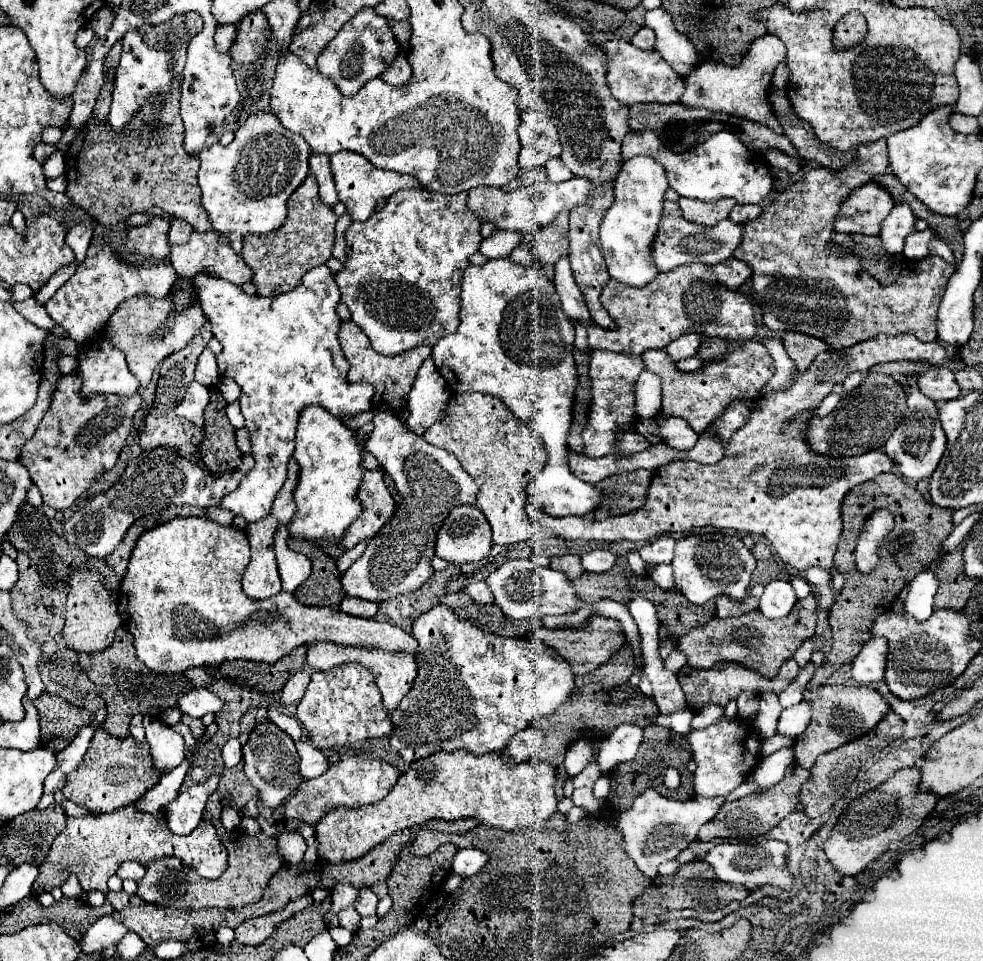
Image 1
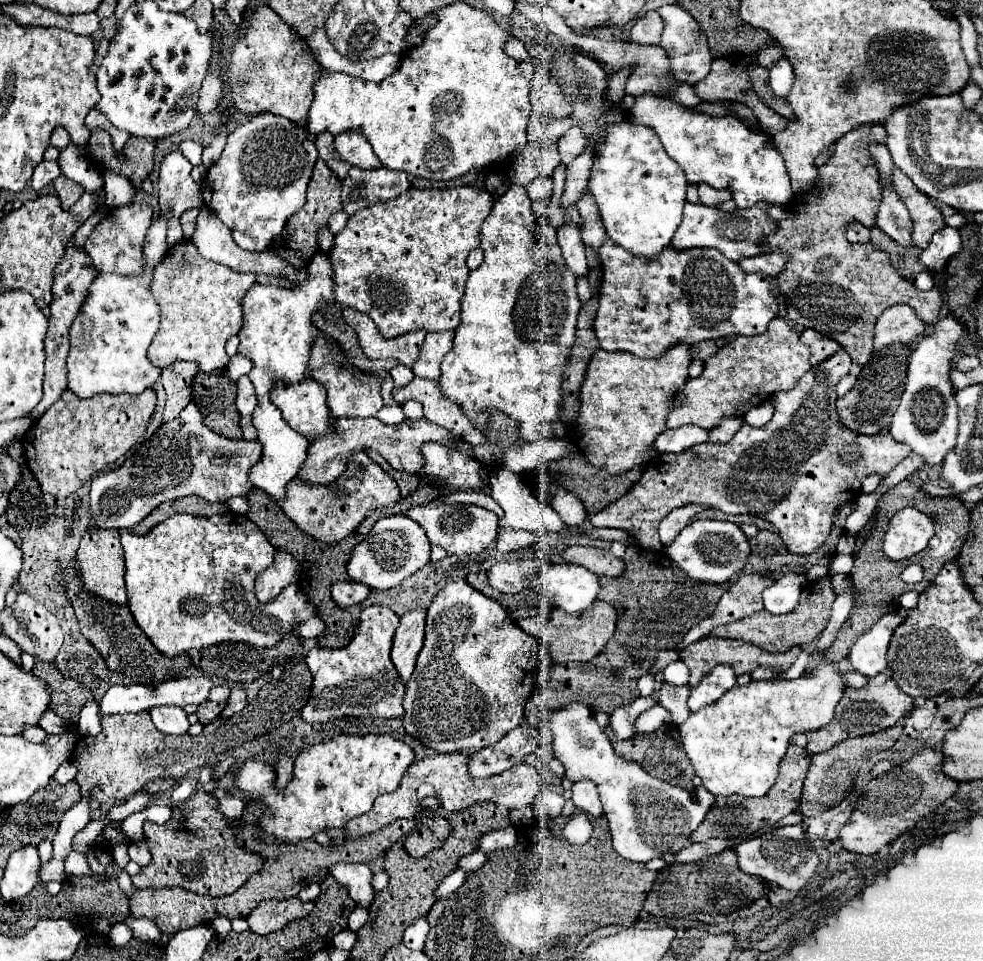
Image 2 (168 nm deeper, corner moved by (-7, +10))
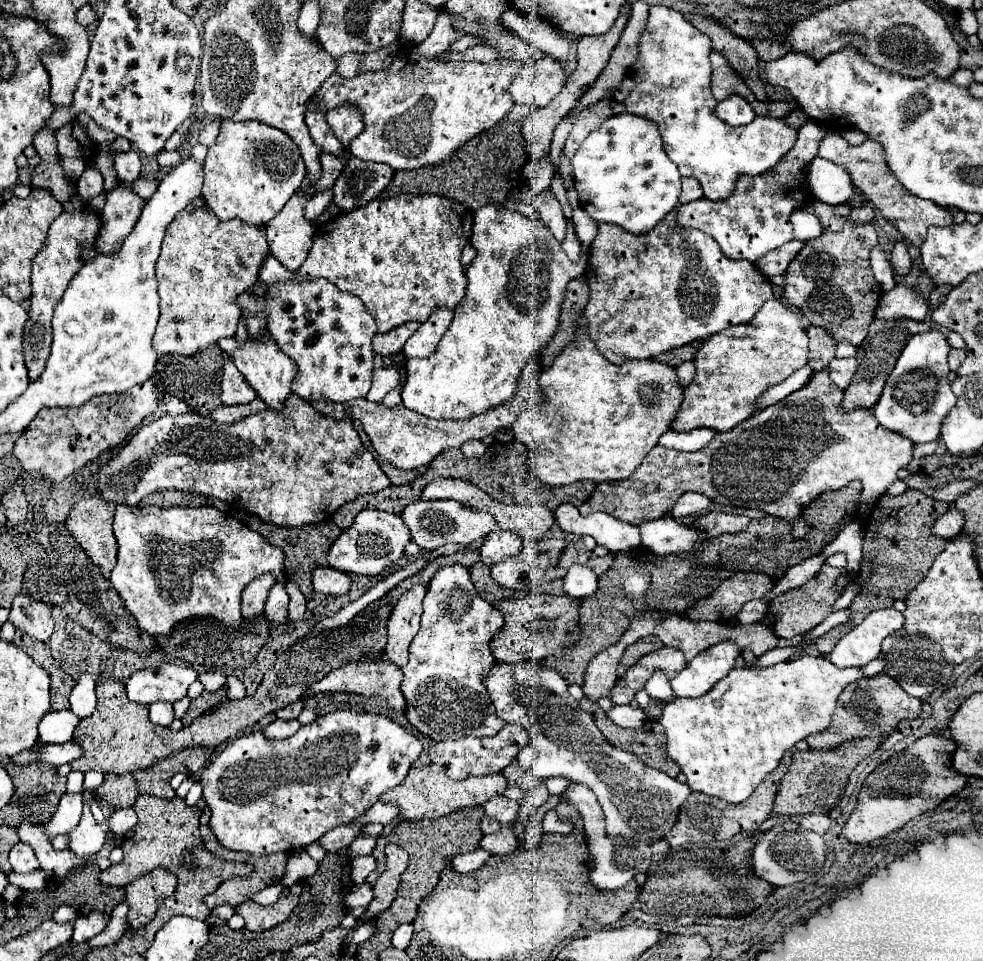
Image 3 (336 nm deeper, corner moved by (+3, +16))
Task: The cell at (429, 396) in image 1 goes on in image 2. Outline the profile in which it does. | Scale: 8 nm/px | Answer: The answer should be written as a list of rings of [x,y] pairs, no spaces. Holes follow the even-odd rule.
[[[454,330],[426,334],[426,342],[422,344],[420,356],[418,356],[416,364],[412,366],[414,374],[420,376],[420,378],[438,380],[438,376],[440,376],[440,362],[450,352],[452,340],[454,340]]]

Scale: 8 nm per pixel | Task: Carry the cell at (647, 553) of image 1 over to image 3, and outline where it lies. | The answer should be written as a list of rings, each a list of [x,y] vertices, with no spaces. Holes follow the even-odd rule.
[[[686,492],[678,498],[674,508],[668,512],[672,518],[684,518],[690,514],[702,514],[710,506],[710,500],[706,496],[700,496],[696,492]]]

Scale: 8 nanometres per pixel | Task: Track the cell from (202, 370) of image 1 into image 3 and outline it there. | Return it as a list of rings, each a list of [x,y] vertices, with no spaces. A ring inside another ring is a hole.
[[[198,208],[196,212],[178,212],[172,224],[166,230],[162,252],[156,262],[156,280],[160,294],[160,320],[154,334],[154,350],[158,354],[184,354],[194,356],[210,346],[214,346],[222,338],[230,338],[236,334],[240,320],[240,306],[236,304],[236,296],[258,280],[258,266],[264,262],[268,254],[268,244],[264,240],[264,228],[252,228],[242,220],[220,222],[208,208]]]

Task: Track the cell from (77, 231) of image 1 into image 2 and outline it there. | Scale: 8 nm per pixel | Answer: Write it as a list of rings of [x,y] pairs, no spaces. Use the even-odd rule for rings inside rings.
[[[70,144],[70,148],[64,148],[60,152],[58,164],[60,164],[60,170],[66,178],[80,182],[84,186],[84,190],[88,190],[88,192],[100,190],[104,186],[98,170],[88,160],[80,158],[76,144]]]

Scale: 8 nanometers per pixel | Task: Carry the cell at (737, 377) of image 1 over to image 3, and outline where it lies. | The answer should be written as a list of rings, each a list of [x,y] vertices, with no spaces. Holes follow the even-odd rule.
[[[772,298],[750,324],[726,328],[702,344],[694,358],[694,380],[684,388],[684,400],[672,428],[678,432],[692,428],[714,428],[716,432],[730,430],[754,414],[754,400],[764,388],[784,382],[806,362],[808,336],[802,318]]]

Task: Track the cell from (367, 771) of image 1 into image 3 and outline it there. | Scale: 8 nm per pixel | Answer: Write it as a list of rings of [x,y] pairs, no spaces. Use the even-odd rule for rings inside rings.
[[[336,710],[318,716],[312,724],[302,726],[286,740],[266,740],[260,730],[230,742],[214,762],[202,772],[206,804],[212,808],[210,828],[216,838],[230,850],[250,854],[272,854],[282,850],[300,850],[328,830],[350,824],[368,810],[386,790],[404,780],[408,768],[422,752],[418,736],[410,734],[396,722],[378,714],[356,714]]]

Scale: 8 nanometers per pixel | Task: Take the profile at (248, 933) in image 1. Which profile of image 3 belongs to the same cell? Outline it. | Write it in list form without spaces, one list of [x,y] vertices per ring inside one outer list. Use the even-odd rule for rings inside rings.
[[[294,886],[294,890],[284,892],[276,904],[262,906],[262,904],[256,904],[254,900],[246,900],[234,910],[244,918],[248,930],[254,930],[254,932],[268,930],[290,916],[290,912],[298,904],[298,896],[300,896],[300,886]]]

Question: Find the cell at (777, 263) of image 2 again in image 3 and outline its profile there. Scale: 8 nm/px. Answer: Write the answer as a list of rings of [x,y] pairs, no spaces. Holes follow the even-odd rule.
[[[790,240],[788,244],[764,254],[758,262],[756,262],[756,268],[768,276],[768,278],[774,278],[778,274],[782,274],[786,270],[786,266],[790,264],[790,260],[798,254],[798,250],[802,248],[802,242],[800,240]]]

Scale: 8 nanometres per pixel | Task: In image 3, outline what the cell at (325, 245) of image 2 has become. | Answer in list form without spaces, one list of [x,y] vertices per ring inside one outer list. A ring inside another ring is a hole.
[[[324,190],[322,194],[316,194],[312,196],[308,202],[306,202],[306,210],[304,210],[304,216],[308,218],[308,222],[312,226],[318,224],[318,216],[320,212],[324,212],[324,208],[332,202],[332,190]]]

